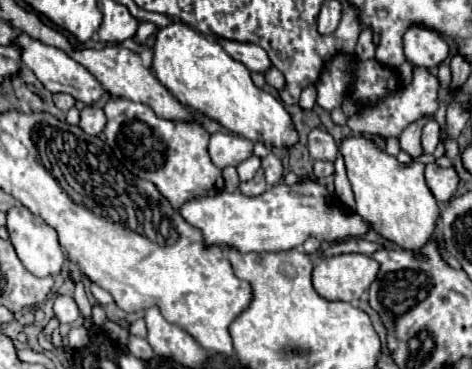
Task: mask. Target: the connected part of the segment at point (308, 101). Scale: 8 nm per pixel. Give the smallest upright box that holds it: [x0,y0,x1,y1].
[299,86,317,110]

